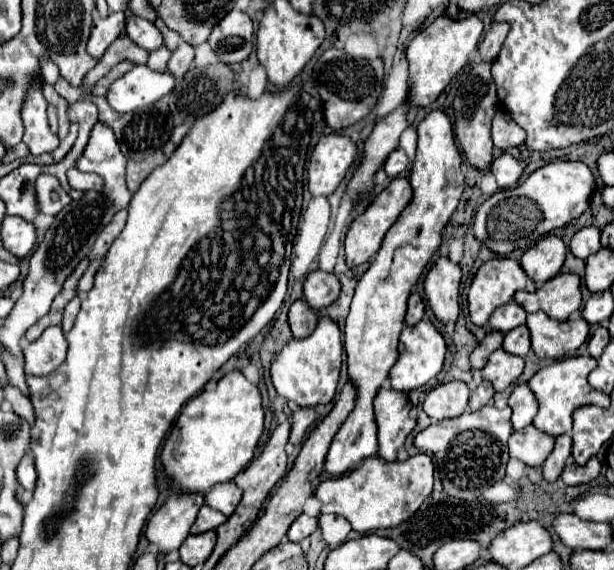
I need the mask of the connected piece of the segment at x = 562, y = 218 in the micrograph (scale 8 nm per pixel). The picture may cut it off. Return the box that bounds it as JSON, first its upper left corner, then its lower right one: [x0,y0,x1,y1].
[474,154,596,254]

